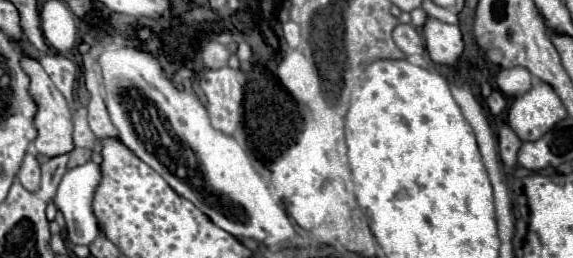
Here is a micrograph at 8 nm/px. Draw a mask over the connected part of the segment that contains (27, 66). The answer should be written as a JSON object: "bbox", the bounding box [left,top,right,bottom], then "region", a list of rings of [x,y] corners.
{"bbox":[20,56,74,158],"region":[[[22,56],[20,60],[22,64],[22,70],[28,74],[30,78],[30,96],[34,98],[38,110],[34,114],[34,128],[38,132],[36,140],[34,140],[34,148],[38,154],[46,156],[46,158],[52,158],[52,156],[58,156],[58,154],[66,154],[74,148],[72,144],[72,112],[68,108],[68,102],[66,98],[62,96],[62,92],[54,86],[54,82],[50,80],[50,76],[44,72],[42,64],[30,56]]]}

